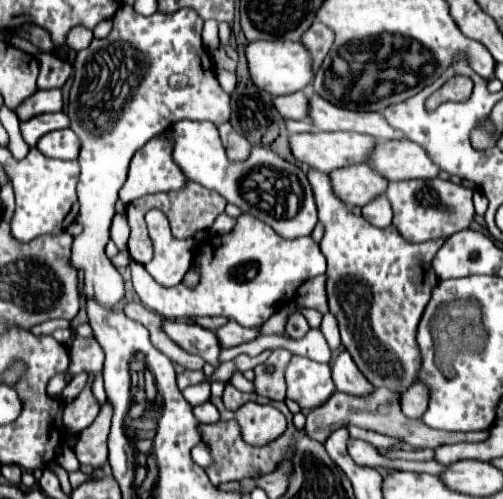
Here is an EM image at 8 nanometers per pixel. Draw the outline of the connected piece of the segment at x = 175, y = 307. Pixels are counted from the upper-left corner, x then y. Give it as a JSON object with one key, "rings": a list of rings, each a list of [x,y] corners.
{"rings":[[[243,213],[233,231],[225,233],[223,241],[219,237],[217,243],[215,237],[209,237],[197,245],[191,265],[191,269],[199,273],[199,283],[195,287],[179,283],[167,289],[159,285],[143,265],[131,261],[133,287],[139,299],[165,319],[223,315],[237,321],[241,327],[259,327],[281,309],[285,301],[295,297],[295,291],[303,281],[323,275],[327,269],[325,257],[311,237],[283,239],[269,225],[247,213]]]}

